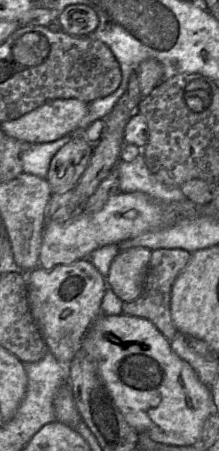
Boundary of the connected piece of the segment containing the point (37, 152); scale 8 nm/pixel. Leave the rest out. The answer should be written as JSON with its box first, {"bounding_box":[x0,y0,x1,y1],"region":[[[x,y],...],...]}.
{"bounding_box":[21,135,73,178],"region":[[[73,135],[64,136],[56,141],[32,144],[21,155],[23,173],[46,178],[50,162],[54,155],[62,148]]]}

